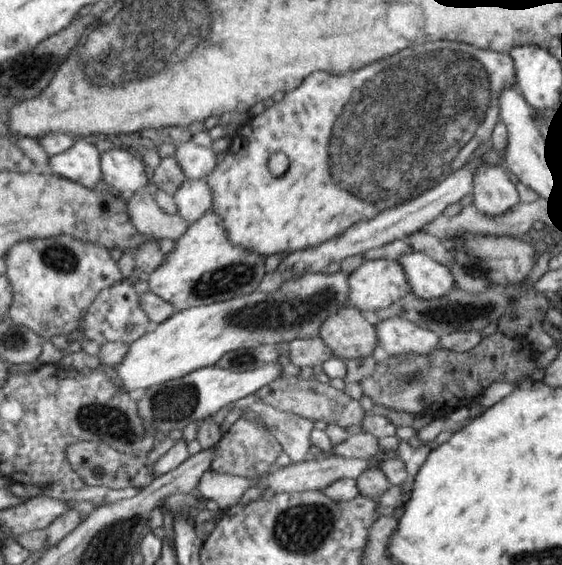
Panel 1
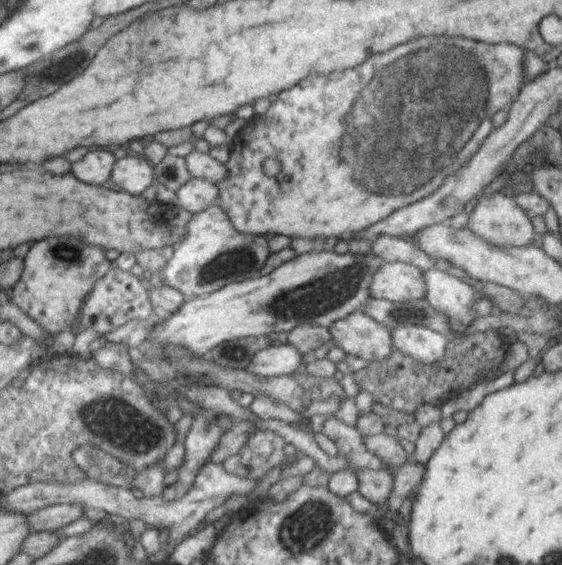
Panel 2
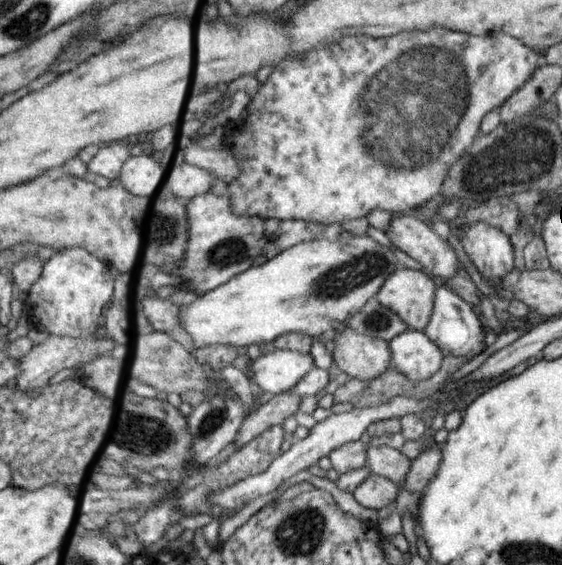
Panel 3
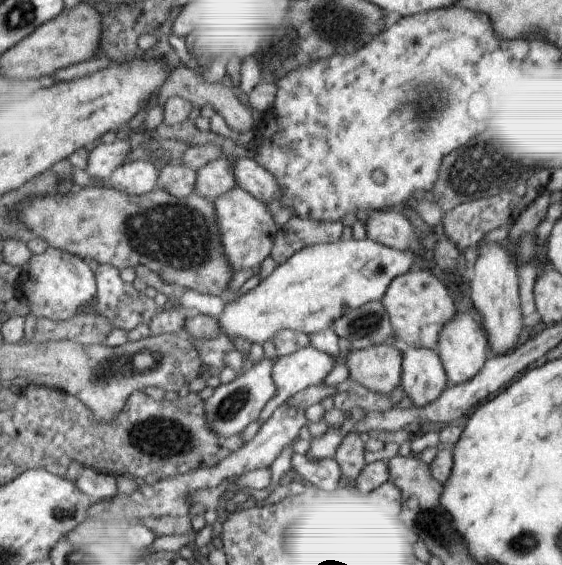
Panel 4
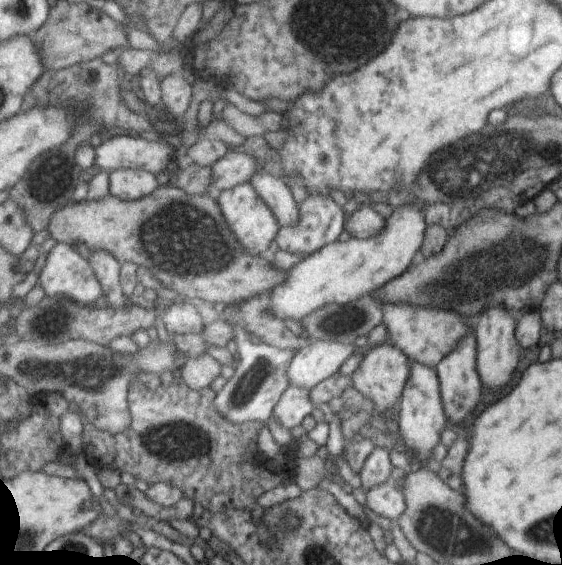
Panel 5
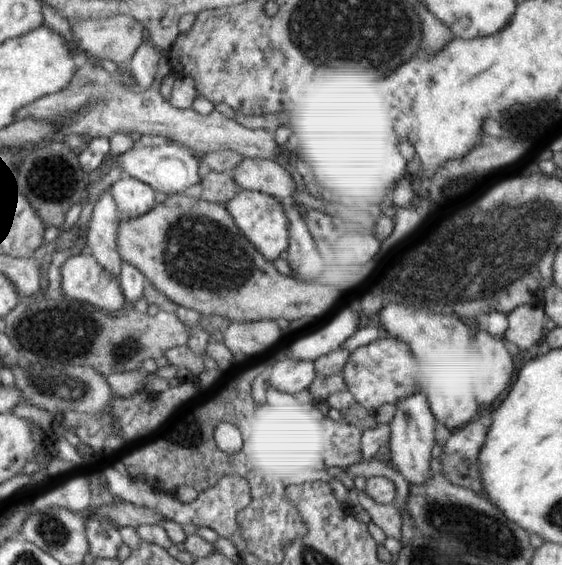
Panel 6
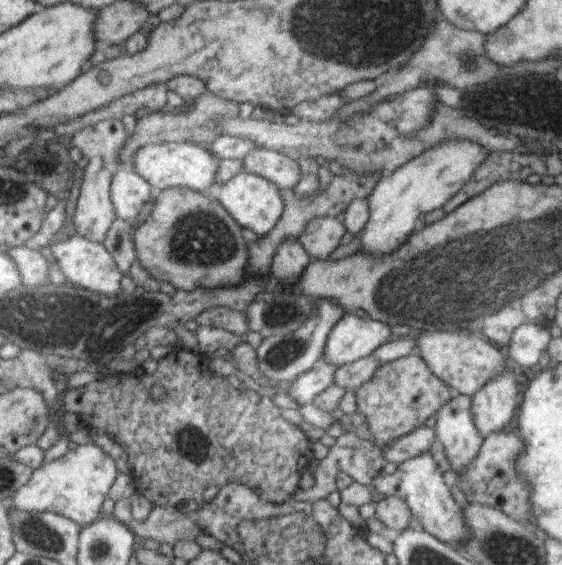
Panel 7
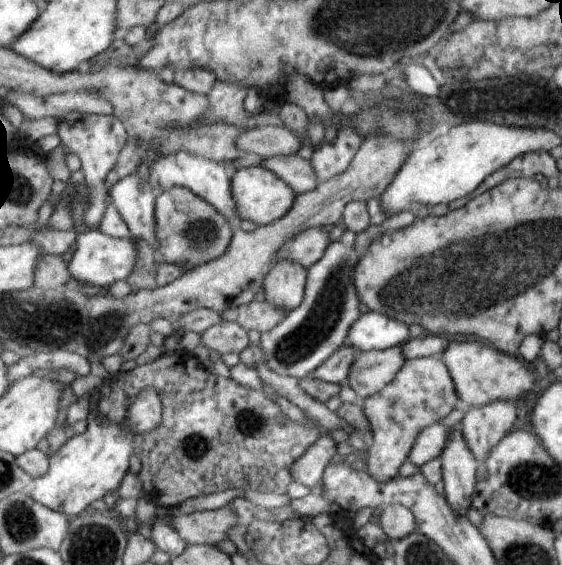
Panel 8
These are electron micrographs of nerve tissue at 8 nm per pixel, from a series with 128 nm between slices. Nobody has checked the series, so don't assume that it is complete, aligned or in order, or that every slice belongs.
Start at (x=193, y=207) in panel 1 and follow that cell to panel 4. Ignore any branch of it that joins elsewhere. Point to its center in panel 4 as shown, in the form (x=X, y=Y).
(x=215, y=178)

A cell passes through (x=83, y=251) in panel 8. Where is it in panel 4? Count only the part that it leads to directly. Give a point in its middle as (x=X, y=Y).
(x=57, y=285)

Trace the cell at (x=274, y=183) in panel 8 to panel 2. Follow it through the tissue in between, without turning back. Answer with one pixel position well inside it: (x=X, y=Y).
(x=213, y=255)

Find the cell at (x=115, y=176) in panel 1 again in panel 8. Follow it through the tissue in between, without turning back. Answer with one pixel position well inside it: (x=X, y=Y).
(x=131, y=197)

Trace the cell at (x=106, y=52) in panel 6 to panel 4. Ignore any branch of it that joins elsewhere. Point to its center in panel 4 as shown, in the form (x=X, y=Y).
(x=75, y=36)

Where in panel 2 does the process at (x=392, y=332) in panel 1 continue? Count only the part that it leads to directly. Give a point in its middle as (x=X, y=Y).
(x=424, y=345)

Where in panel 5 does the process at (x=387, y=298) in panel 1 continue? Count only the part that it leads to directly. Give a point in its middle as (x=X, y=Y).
(x=426, y=335)

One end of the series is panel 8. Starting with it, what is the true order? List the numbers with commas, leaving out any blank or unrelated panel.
8, 7, 6, 5, 4, 3, 2, 1

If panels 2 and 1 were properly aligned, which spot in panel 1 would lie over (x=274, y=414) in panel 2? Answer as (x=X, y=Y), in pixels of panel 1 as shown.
(x=270, y=421)

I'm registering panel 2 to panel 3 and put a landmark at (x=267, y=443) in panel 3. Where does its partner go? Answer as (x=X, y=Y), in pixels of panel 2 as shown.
(x=272, y=436)

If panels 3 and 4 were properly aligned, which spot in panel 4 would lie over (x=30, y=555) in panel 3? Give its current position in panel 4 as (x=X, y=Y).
(x=15, y=558)

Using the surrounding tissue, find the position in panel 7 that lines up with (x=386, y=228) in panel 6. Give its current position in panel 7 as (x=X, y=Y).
(x=370, y=202)

